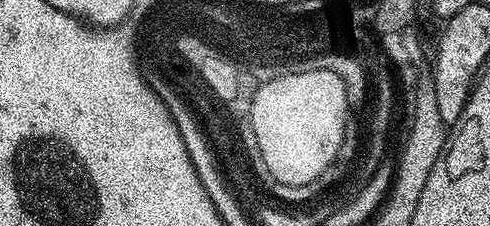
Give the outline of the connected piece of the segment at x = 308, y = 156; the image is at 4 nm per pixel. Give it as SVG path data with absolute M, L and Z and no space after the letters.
M299 74L290 80L271 78L260 85L252 96L252 124L256 134L257 147L265 165L276 183L286 186L290 177L296 180L313 178L318 170L323 170L338 145L338 130L341 129L341 88L339 81L332 80L331 74Z

